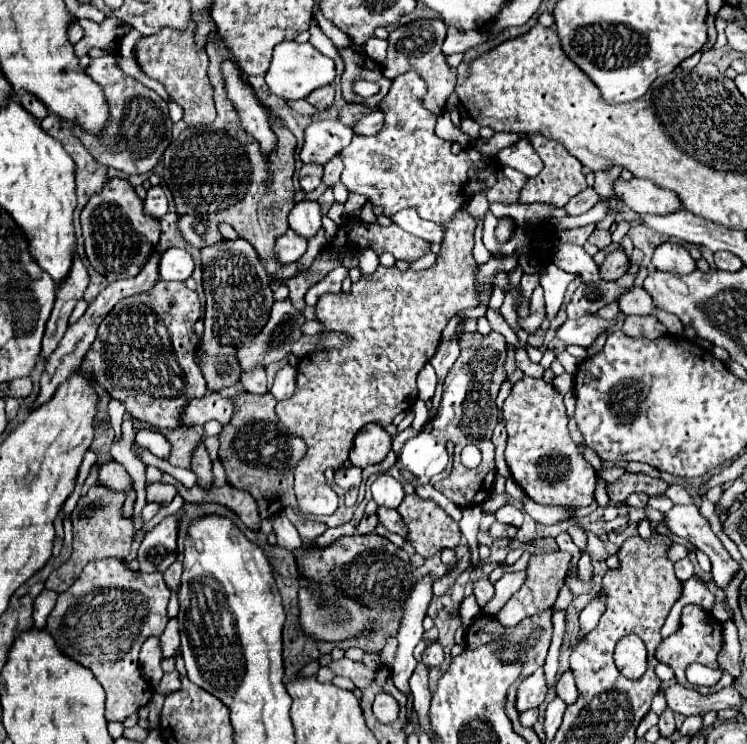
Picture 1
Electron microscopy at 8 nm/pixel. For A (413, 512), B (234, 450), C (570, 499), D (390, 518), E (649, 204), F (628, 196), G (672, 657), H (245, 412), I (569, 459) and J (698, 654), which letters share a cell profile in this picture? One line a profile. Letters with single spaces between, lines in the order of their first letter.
A
B H
C I
D
E F
G J

